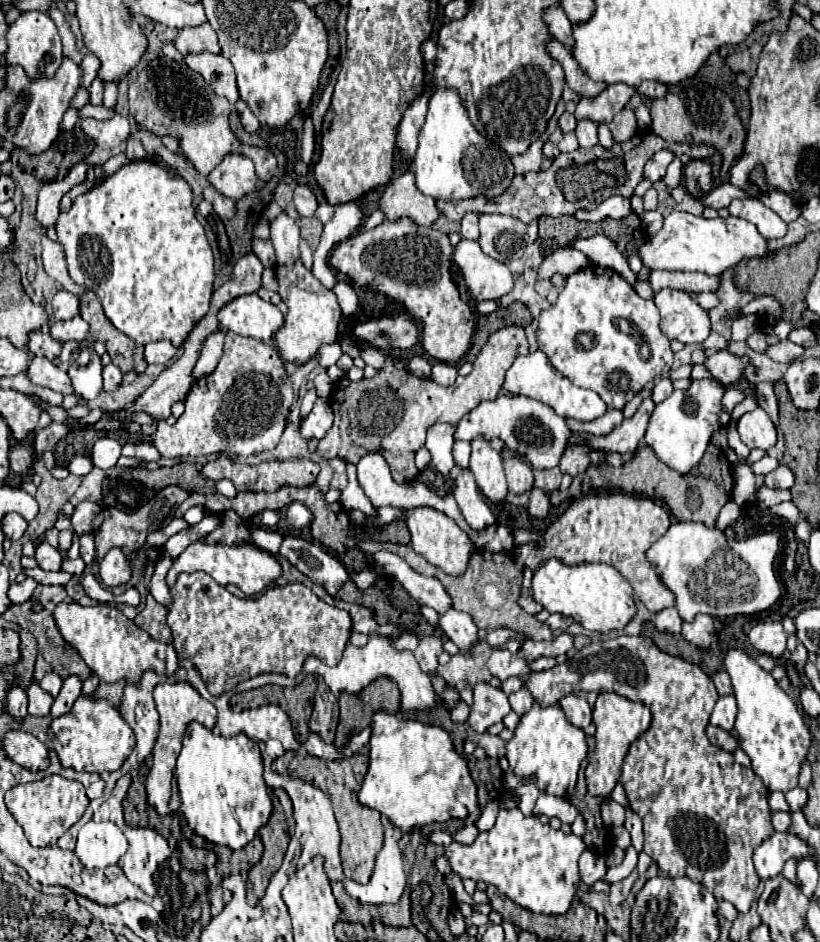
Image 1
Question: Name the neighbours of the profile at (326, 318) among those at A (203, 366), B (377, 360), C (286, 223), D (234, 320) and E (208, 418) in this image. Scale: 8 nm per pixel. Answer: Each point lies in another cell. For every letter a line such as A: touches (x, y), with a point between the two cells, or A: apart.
A: apart
B: apart
C: touches (288, 265)
D: touches (280, 328)
E: touches (279, 354)

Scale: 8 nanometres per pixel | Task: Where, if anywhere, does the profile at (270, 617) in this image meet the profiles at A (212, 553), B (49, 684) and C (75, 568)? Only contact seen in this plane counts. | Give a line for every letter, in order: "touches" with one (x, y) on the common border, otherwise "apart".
A: touches (198, 571)
B: apart
C: apart

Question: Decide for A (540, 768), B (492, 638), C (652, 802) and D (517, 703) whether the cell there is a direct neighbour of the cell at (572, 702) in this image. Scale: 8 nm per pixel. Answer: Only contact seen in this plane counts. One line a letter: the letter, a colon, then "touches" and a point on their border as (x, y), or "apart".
A: touches (567, 718)
B: apart
C: touches (568, 694)
D: apart

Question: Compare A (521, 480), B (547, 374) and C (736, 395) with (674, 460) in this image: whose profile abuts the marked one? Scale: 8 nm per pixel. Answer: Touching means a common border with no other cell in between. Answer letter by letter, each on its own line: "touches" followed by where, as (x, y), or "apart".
A: apart
B: apart
C: touches (721, 404)

